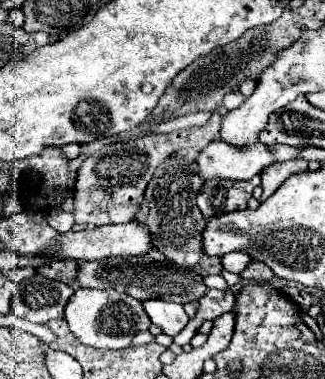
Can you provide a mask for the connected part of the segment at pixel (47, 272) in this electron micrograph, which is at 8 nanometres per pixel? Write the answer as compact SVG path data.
M60 259L60 261L50 261L42 267L38 267L38 271L48 277L48 279L56 279L62 283L72 285L74 277L78 273L78 261L70 261L70 259Z

